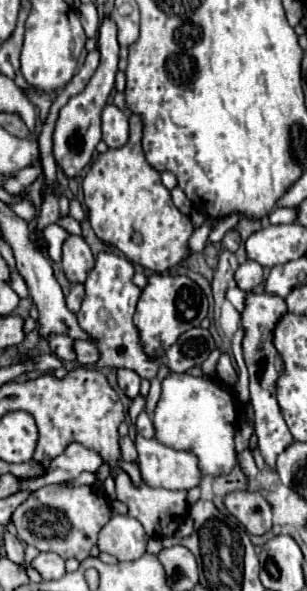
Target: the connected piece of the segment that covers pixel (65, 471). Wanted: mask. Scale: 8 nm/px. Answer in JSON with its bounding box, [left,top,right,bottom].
[20,443,106,491]

